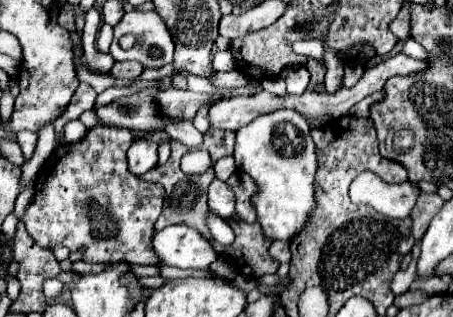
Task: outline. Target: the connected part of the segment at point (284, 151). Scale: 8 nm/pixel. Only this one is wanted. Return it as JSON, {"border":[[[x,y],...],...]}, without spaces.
{"border":[[[289,109],[261,115],[237,131],[233,157],[259,187],[259,193],[253,197],[253,205],[265,237],[273,241],[291,241],[299,235],[301,229],[305,229],[309,209],[313,209],[315,203],[313,175],[317,171],[317,155],[309,135],[309,123],[297,111]]]}

